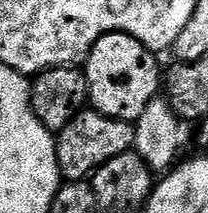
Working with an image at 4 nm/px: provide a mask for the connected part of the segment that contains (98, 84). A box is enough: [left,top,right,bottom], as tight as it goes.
[84,34,160,123]

